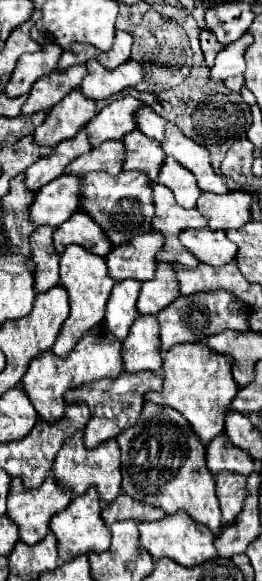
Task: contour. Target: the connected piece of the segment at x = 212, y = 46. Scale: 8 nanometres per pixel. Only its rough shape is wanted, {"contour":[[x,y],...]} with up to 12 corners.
{"contour":[[207,29],[199,33],[205,63],[211,67],[223,45]]}

